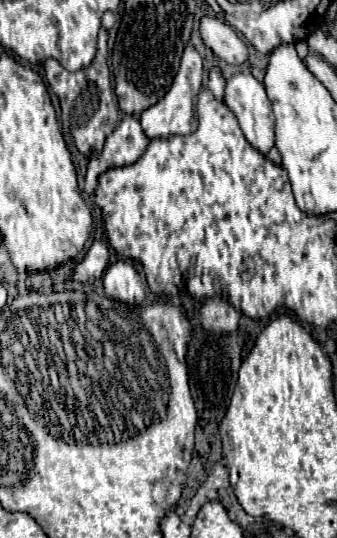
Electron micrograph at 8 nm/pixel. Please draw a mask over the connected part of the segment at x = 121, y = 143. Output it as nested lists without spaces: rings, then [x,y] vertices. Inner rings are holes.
[[[132,115],[124,117],[122,123],[116,127],[114,133],[110,133],[102,145],[100,151],[92,151],[88,157],[88,171],[86,171],[86,193],[94,193],[96,181],[102,173],[116,167],[126,167],[136,163],[140,155],[148,147],[148,137],[144,135],[140,121]]]

